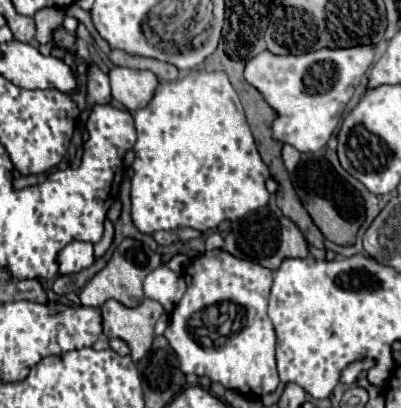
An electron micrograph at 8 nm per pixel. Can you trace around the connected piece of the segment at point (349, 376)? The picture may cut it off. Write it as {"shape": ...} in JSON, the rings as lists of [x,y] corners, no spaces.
{"shape":[[[360,360],[360,362],[354,362],[354,364],[350,364],[346,370],[344,370],[344,382],[346,384],[352,384],[356,378],[358,378],[358,374],[362,372],[362,370],[368,370],[368,368],[372,368],[376,362],[374,360]]]}

